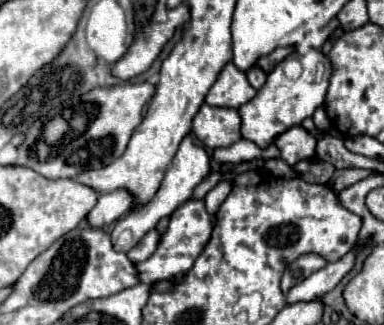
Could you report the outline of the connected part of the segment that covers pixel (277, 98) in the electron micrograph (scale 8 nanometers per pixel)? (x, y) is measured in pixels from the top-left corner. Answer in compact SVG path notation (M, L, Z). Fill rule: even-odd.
M313 48L305 56L297 56L297 60L303 66L303 74L297 80L289 80L285 76L283 62L281 62L267 76L267 82L257 92L257 96L239 108L239 114L243 118L243 126L241 126L243 138L253 140L261 148L267 148L277 134L281 134L283 130L287 130L293 124L301 124L307 116L313 116L313 112L325 104L329 80L333 74L329 56L323 54L321 50Z

